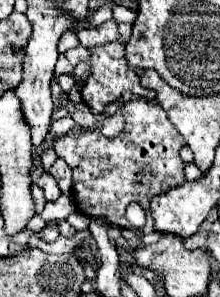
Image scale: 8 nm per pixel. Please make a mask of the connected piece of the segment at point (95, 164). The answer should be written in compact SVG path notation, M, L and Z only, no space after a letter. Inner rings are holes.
M139 97L137 101L127 101L123 105L123 117L125 131L115 139L107 139L99 133L99 129L93 129L55 137L51 145L57 157L63 159L73 171L71 193L77 211L91 219L101 219L111 227L131 229L141 237L153 231L153 217L149 211L151 197L185 183L185 165L179 157L181 147L185 147L185 139L173 127L157 101L145 101ZM129 203L139 203L147 213L147 221L141 229L135 229L125 219L125 207Z

